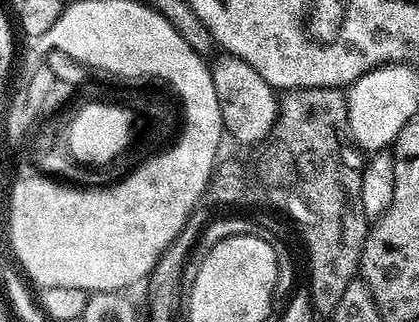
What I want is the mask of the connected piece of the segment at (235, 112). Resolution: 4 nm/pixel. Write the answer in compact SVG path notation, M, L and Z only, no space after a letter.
M226 53L220 56L216 63L210 64L210 68L213 89L217 89L217 105L221 105L224 132L239 143L262 144L270 136L275 118L279 116L276 88L270 87L265 77L261 77L261 73L257 73L257 69L244 59Z

